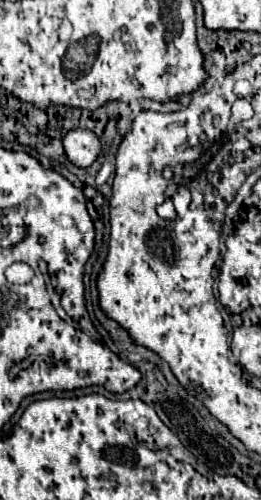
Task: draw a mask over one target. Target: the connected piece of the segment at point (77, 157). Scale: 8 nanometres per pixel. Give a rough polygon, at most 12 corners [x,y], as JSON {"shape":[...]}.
{"shape":[[86,129],[64,137],[64,153],[72,165],[90,167],[100,141]]}

